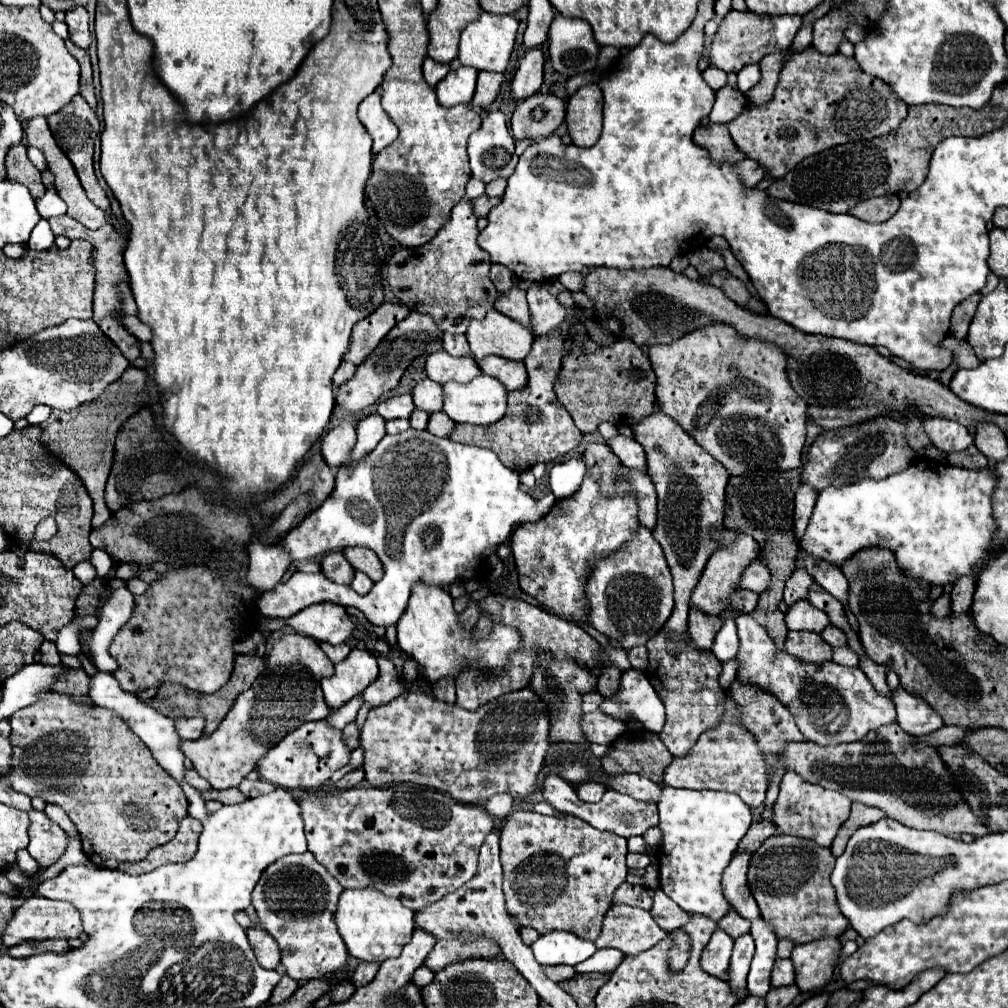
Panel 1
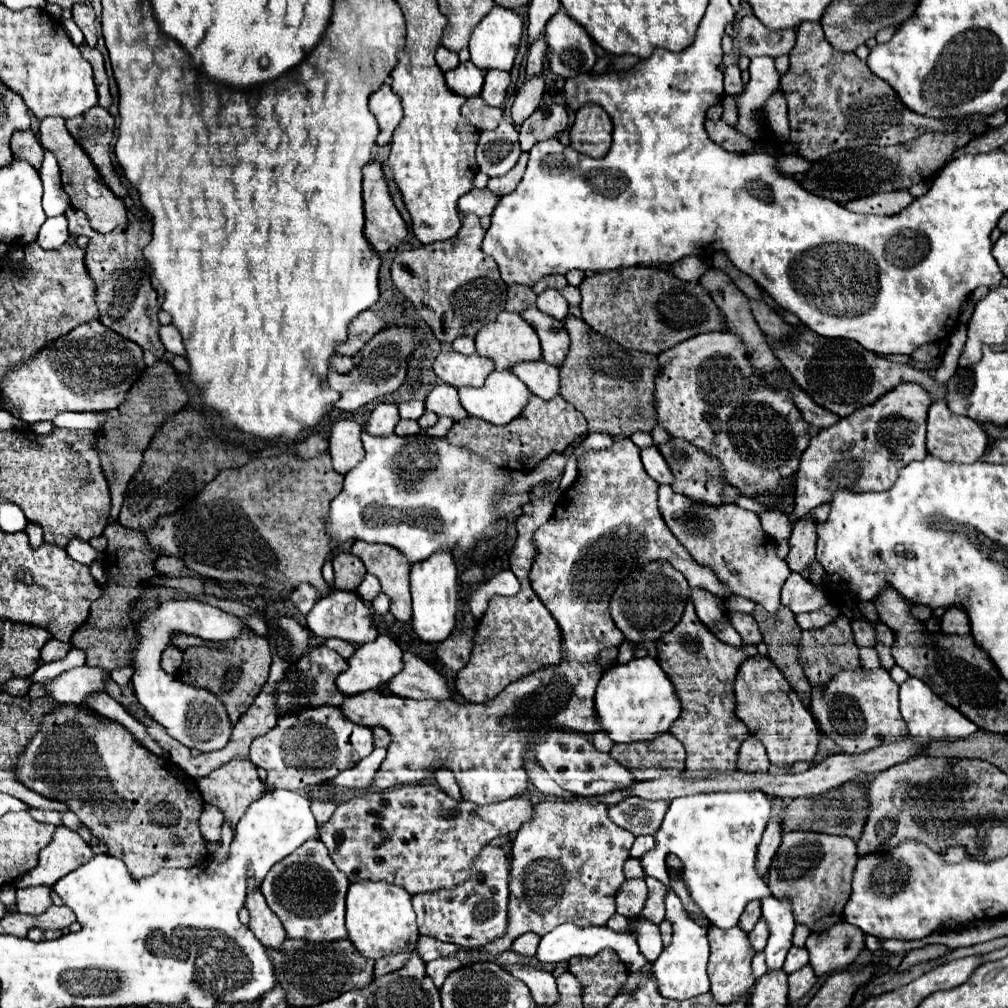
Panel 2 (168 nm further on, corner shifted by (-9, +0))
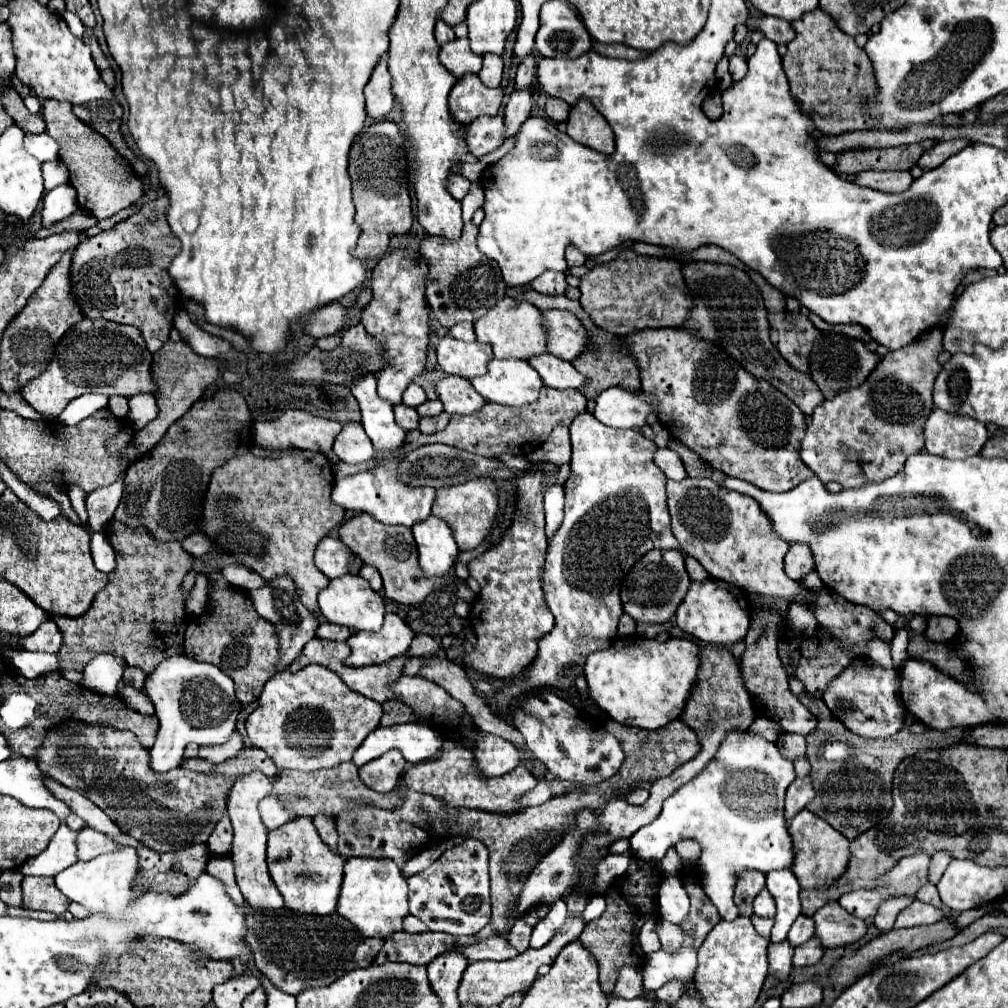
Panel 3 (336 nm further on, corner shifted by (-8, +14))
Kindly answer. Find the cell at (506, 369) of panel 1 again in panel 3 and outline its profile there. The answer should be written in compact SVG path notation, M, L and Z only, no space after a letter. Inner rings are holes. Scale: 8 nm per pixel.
M538 354L528 358L528 364L540 374L548 388L580 388L586 378L566 360L552 354Z

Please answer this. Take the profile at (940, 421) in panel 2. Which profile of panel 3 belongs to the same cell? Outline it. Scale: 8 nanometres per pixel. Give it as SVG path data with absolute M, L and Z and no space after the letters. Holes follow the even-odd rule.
M934 408L924 426L926 452L944 458L966 458L980 452L988 440L986 424L972 416L948 414Z

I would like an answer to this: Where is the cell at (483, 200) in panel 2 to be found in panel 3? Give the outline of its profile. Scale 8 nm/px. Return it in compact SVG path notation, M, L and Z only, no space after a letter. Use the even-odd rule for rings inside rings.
M452 174L452 176L448 178L448 192L450 192L456 200L462 200L462 198L470 192L470 188L472 188L472 182L466 180L466 178L460 176L460 174Z

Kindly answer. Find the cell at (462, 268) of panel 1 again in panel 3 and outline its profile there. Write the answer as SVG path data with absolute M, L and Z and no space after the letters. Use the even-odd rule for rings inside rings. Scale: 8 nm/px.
M466 222L462 236L458 240L448 240L442 236L424 236L418 254L424 264L428 264L426 274L426 300L444 328L452 328L458 322L476 322L484 316L500 298L506 296L506 282L500 278L500 268L488 256L484 256L476 246L478 226Z

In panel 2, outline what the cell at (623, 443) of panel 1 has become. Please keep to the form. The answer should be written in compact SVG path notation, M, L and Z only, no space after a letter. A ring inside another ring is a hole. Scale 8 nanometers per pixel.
M655 446L643 448L641 450L641 460L643 460L643 466L645 466L647 474L655 482L659 482L659 484L673 484L673 472L671 472L669 464L665 462L665 458L661 456L661 452Z

